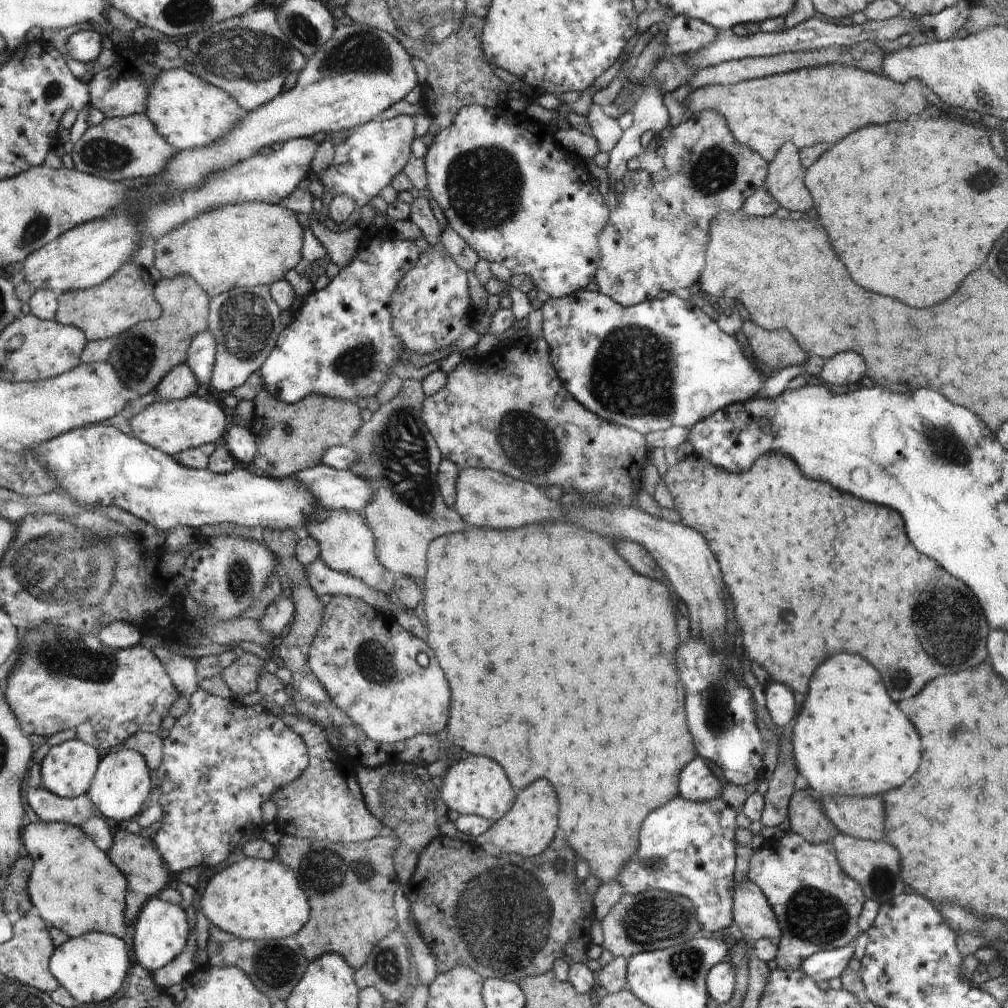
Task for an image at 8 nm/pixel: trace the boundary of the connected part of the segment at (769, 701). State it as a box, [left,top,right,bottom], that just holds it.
[766,681,796,731]

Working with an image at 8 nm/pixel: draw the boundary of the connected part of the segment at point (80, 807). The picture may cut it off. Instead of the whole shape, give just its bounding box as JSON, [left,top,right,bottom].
[28,787,96,827]

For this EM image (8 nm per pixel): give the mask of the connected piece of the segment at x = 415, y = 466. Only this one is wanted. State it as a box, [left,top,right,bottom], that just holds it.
[350,379,467,581]

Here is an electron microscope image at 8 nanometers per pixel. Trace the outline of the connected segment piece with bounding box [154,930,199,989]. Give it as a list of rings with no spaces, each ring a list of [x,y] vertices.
[[[194,930],[191,934],[187,950],[184,950],[182,955],[174,960],[174,962],[168,964],[167,967],[154,973],[156,984],[162,986],[162,988],[171,989],[173,986],[186,982],[190,978],[190,975],[197,971],[194,964],[194,958],[196,958],[194,954],[196,954],[198,948],[196,930]]]

